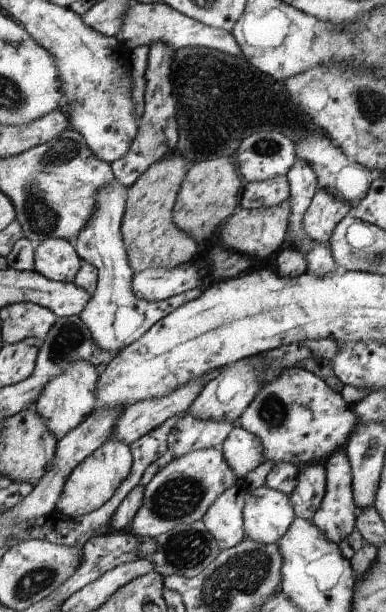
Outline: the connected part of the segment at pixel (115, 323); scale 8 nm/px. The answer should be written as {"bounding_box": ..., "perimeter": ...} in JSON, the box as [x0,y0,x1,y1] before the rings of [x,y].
{"bounding_box":[74,179,204,352],"perimeter":[[[115,179],[110,186],[101,190],[94,219],[74,240],[77,253],[86,262],[94,264],[99,272],[97,291],[80,317],[89,326],[93,341],[102,350],[112,352],[120,352],[136,341],[142,340],[142,337],[156,322],[164,320],[176,309],[196,300],[204,293],[203,289],[199,287],[178,295],[178,297],[154,302],[139,299],[135,295],[132,287],[134,269],[125,247],[125,237],[122,234],[122,223],[127,205],[127,199],[124,199],[124,187]]]}

